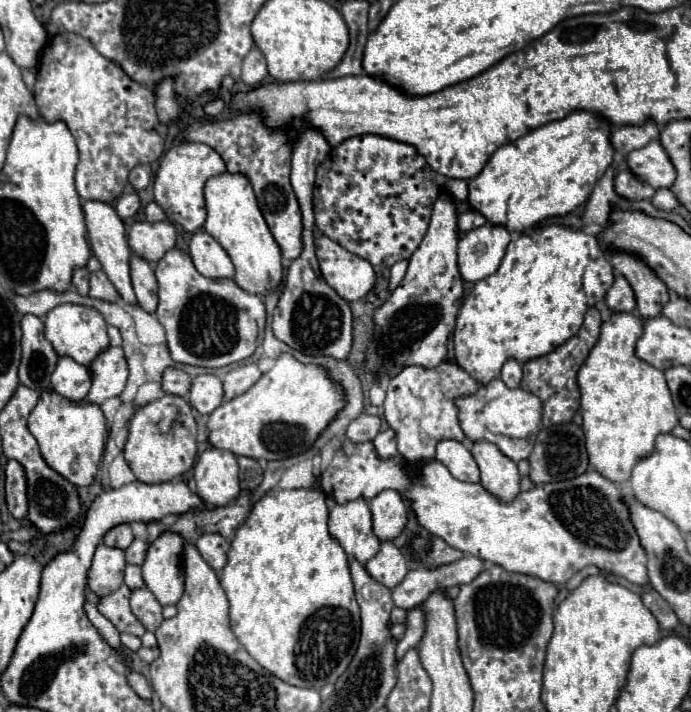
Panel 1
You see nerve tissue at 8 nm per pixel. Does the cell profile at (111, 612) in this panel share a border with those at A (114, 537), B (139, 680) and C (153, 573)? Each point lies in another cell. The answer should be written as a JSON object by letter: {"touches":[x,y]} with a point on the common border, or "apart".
{"A":"apart","B":"apart","C":"apart"}

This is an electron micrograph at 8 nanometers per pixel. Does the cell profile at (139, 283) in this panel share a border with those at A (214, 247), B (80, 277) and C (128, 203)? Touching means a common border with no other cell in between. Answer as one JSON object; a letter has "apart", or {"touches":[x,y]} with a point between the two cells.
{"A":"apart","B":"apart","C":"apart"}

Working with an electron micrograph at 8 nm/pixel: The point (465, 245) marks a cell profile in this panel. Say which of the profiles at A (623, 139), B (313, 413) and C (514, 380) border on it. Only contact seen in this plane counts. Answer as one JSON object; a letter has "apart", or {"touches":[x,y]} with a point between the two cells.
{"A":"apart","B":"apart","C":"apart"}

